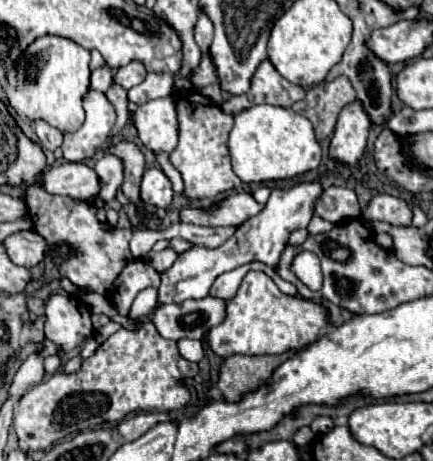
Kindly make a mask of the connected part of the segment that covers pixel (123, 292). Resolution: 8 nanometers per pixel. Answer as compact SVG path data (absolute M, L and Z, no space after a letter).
M131 259L115 279L113 287L107 291L107 299L121 315L127 315L135 295L145 287L159 287L159 283L161 275L147 259Z

